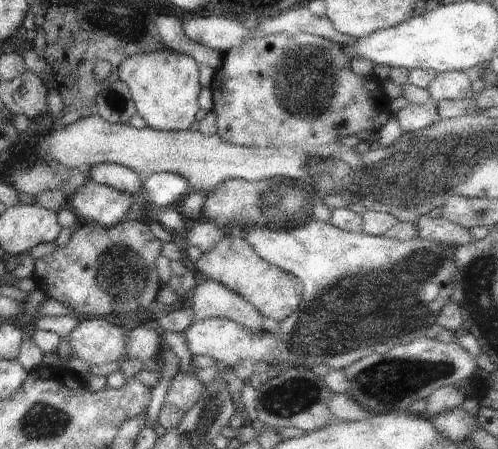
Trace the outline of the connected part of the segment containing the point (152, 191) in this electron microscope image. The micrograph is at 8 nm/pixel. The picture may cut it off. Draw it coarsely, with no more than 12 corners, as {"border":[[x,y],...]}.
{"border":[[182,175],[143,179],[141,200],[170,206],[192,192]]}

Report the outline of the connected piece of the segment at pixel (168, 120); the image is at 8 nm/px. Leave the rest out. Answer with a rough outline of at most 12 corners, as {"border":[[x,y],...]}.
{"border":[[169,47],[125,58],[118,78],[148,127],[196,120],[198,64]]}

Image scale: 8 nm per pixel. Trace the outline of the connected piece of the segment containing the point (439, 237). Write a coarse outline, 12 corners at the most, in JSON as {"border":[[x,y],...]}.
{"border":[[420,214],[413,224],[424,240],[458,246],[475,240],[444,217]]}

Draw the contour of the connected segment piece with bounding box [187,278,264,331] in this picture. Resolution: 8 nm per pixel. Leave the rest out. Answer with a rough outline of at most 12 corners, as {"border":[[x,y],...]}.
{"border":[[206,278],[187,302],[195,320],[221,318],[262,328],[244,297]]}

